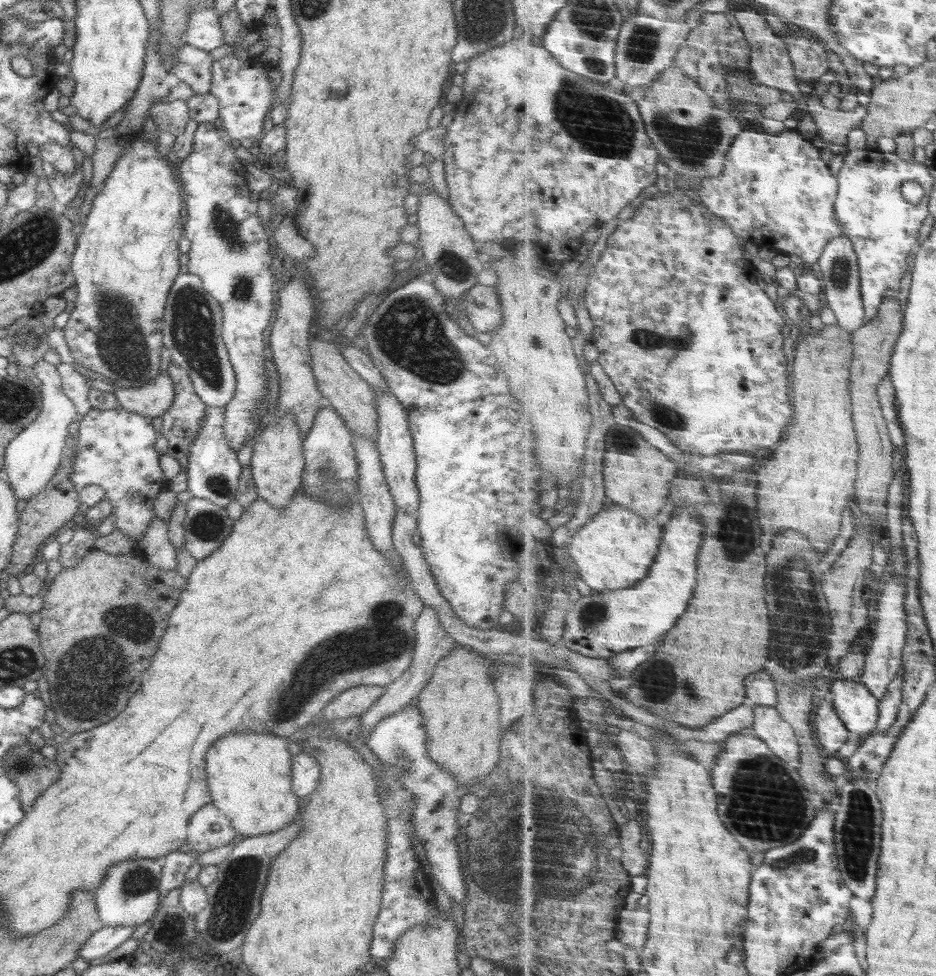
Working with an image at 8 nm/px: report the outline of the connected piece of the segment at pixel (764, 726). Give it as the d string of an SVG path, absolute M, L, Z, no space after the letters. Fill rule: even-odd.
M755 706L754 729L786 762L802 757L803 749L795 727L783 717L777 706Z

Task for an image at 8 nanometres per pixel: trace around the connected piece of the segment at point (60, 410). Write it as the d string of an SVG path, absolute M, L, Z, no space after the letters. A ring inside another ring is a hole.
M42 360L32 367L35 374L33 377L38 381L42 395L41 410L36 420L14 437L5 448L3 475L10 483L18 501L31 499L55 477L62 466L62 454L66 446L69 426L75 422L74 418L77 414L72 400L63 392L57 366Z

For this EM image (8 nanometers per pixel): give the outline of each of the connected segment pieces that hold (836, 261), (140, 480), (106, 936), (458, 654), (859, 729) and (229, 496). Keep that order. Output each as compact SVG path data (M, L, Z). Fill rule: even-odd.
M839 236L827 246L827 250L816 266L824 285L829 306L835 311L838 322L853 334L867 322L867 308L863 297L863 274L856 252L855 242L848 236Z
M123 407L112 410L92 408L80 421L78 428L78 454L73 464L73 472L69 481L77 488L83 485L98 485L105 492L105 497L113 506L112 515L115 516L115 530L120 530L126 538L139 542L144 538L151 520L156 517L153 509L153 500L166 492L169 480L163 475L160 468L160 454L154 449L154 443L159 437L158 430L153 425L153 419L141 414L132 413Z
M103 925L78 951L78 957L86 960L104 959L110 952L129 940L134 931L134 927Z
M456 645L435 664L434 673L420 691L416 704L427 730L429 757L460 782L458 796L466 796L466 788L488 776L500 760L500 710L488 676L488 668L494 664L487 656L486 660L480 656Z
M839 678L832 683L835 707L853 736L874 734L881 717L881 700L864 683Z
M206 408L206 416L198 436L190 445L190 456L184 469L187 479L187 489L196 498L207 498L211 503L226 508L237 495L240 483L239 478L243 468L239 464L237 454L229 445L224 436L224 410L225 408Z

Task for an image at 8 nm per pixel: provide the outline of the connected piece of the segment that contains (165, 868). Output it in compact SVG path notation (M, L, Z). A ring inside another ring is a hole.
M178 849L158 859L161 864L161 878L160 884L158 884L159 907L168 893L185 883L186 873L190 871L190 867L194 864L196 858L197 852L195 850L183 852Z

